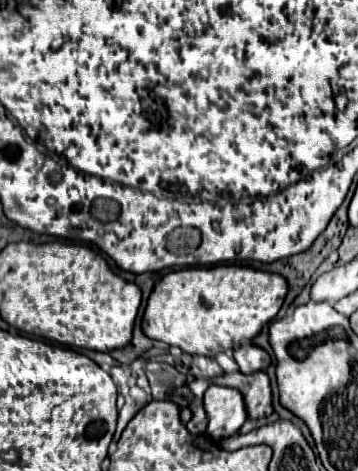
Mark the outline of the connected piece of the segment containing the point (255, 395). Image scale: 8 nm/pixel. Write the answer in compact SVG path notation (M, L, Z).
M240 372L222 374L220 378L212 378L210 382L238 388L242 392L246 404L248 404L250 418L270 416L272 402L270 402L270 380L268 380L266 372L256 372L256 374L240 374Z

